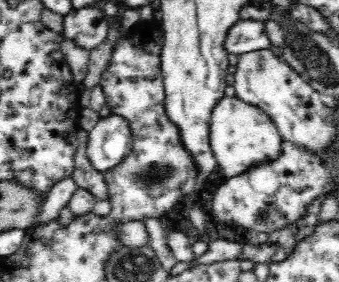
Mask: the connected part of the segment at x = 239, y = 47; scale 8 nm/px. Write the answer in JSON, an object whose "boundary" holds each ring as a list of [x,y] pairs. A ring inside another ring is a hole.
{"boundary":[[[240,19],[231,26],[225,36],[225,51],[231,58],[243,52],[271,48],[272,42],[265,25],[255,19]]]}

